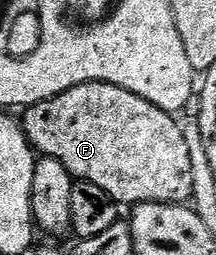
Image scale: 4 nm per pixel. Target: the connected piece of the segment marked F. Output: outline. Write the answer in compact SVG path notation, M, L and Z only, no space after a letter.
M84 82L78 86L67 88L67 92L63 92L59 96L51 96L51 100L43 100L34 106L24 107L22 114L25 115L20 115L20 124L25 130L27 140L38 155L59 160L63 164L63 168L67 168L67 172L76 181L99 184L99 188L103 188L103 192L107 192L107 196L111 196L122 207L132 208L138 206L141 202L185 204L193 197L194 180L191 177L191 154L187 147L184 127L180 124L180 121L177 122L174 119L176 117L172 113L143 100L143 96L139 96L135 92L127 92L127 88L106 82Z

